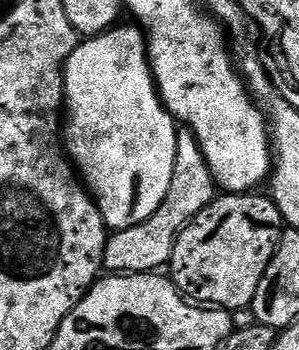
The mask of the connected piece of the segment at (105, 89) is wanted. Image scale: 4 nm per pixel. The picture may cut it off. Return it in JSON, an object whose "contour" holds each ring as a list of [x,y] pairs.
{"contour":[[[115,27],[96,37],[85,38],[66,60],[64,70],[64,148],[110,231],[136,227],[136,223],[144,223],[144,219],[156,215],[160,203],[164,203],[164,195],[168,195],[168,187],[172,187],[180,132],[154,84],[143,30],[122,28]]]}

